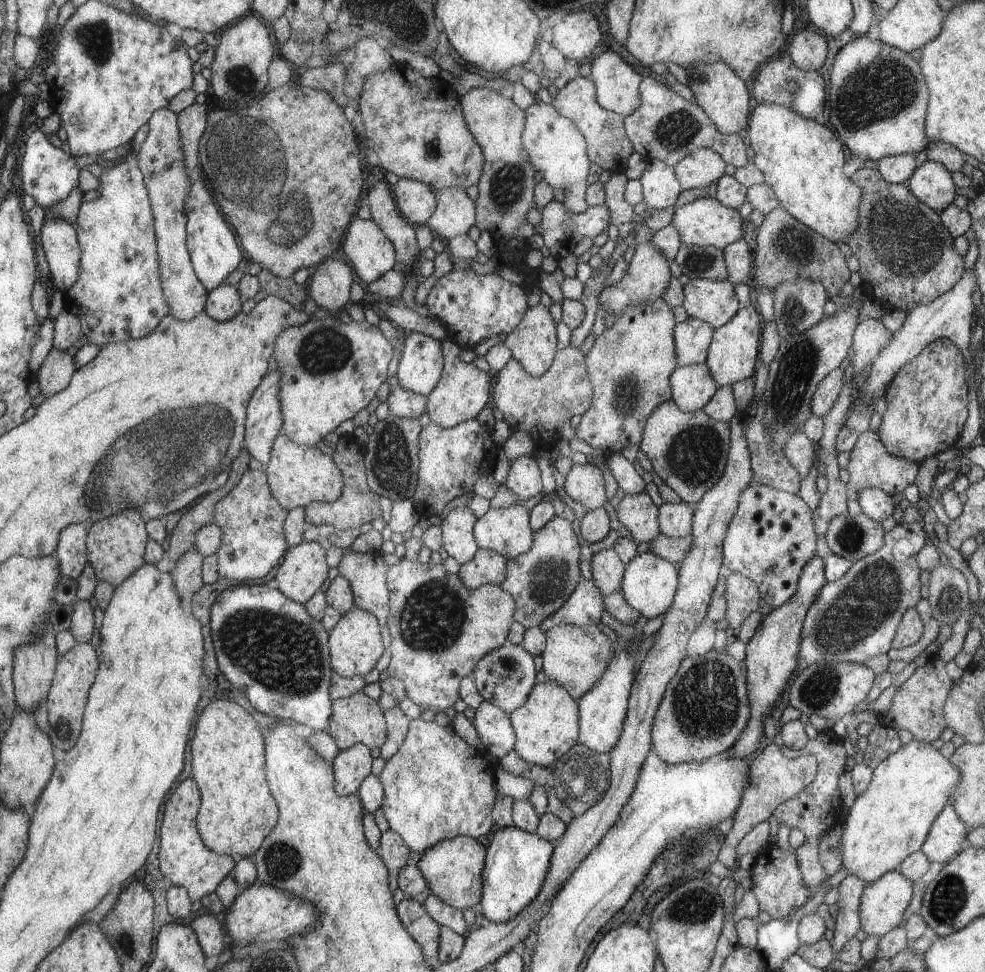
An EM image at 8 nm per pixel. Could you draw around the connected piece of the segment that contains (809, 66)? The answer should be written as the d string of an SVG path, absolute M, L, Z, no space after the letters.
M800 30L790 36L787 53L792 63L804 71L820 71L826 60L826 38L814 30Z

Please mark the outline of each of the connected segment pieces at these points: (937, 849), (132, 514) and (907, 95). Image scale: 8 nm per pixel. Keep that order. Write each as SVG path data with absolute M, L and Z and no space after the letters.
M948 804L943 812L936 816L921 852L930 863L950 862L963 850L961 844L967 838L967 834L967 826L957 816L955 809Z
M126 509L116 515L90 523L88 531L88 552L98 582L106 582L115 588L123 584L144 565L144 548L147 548L148 534L144 520L136 509Z
M865 36L853 39L836 54L830 70L828 102L832 104L832 108L828 122L832 124L832 128L836 128L836 132L840 132L840 140L854 158L880 161L891 155L911 153L917 156L927 148L925 119L929 91L920 70L918 62L909 53L880 40L872 41Z

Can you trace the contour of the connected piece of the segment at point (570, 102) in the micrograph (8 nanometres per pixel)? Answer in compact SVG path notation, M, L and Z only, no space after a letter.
M575 77L557 92L552 106L560 113L560 116L569 118L576 124L580 134L586 140L587 154L591 162L595 162L611 174L625 172L626 162L634 152L634 146L626 132L626 118L599 105L594 82L588 77Z

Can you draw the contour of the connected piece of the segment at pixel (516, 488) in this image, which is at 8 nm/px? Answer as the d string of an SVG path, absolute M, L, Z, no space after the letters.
M520 456L511 461L505 485L520 499L530 499L542 493L542 474L534 458Z

